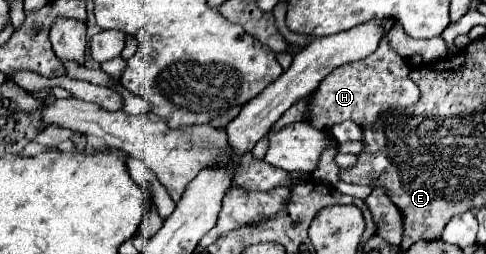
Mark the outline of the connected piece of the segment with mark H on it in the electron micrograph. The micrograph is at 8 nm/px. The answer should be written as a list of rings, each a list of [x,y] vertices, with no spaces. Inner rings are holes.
[[[384,35],[380,47],[364,61],[354,61],[332,71],[316,89],[310,101],[310,123],[320,131],[330,131],[334,123],[352,119],[358,125],[370,125],[388,107],[410,107],[418,101],[420,91],[408,77],[410,69],[402,57],[388,47],[388,35]]]

